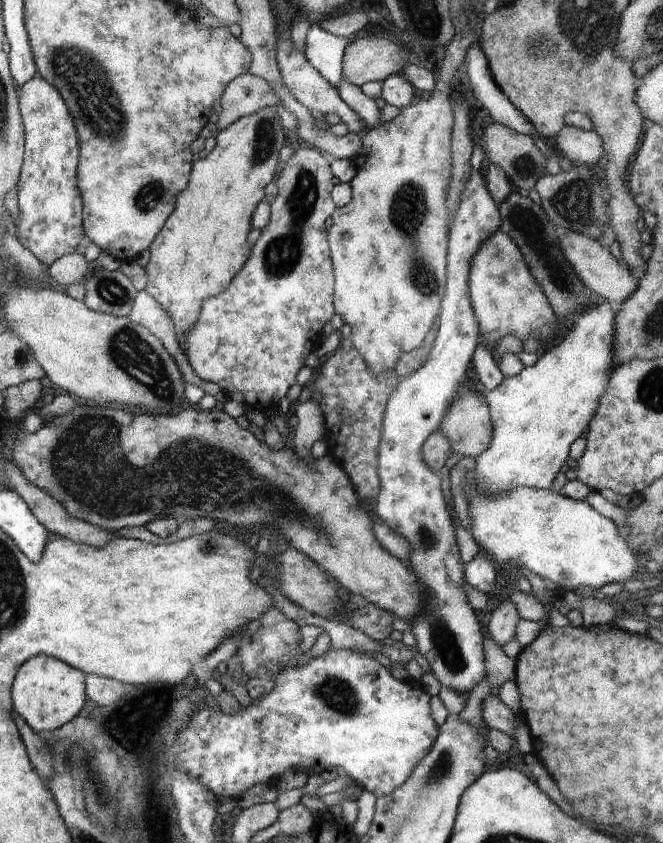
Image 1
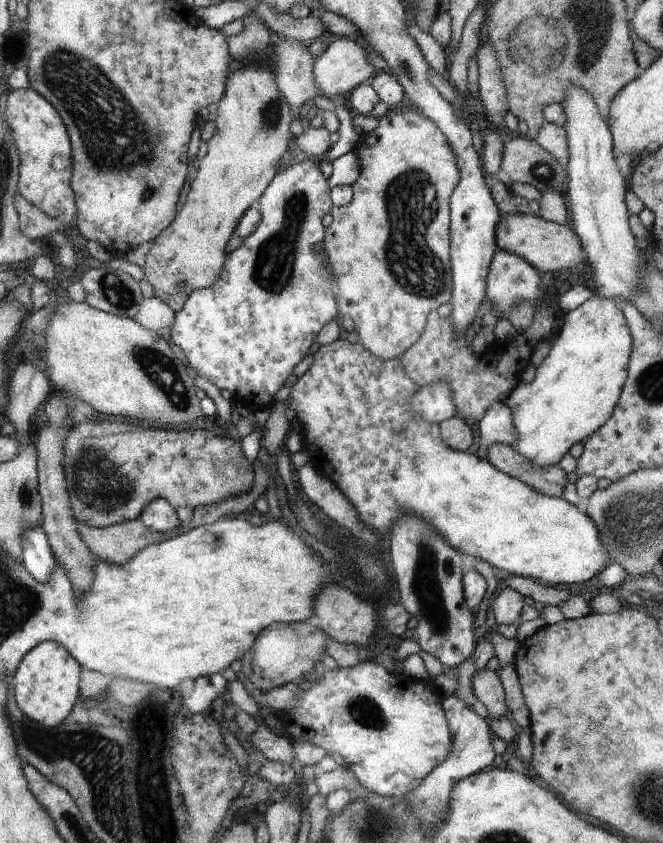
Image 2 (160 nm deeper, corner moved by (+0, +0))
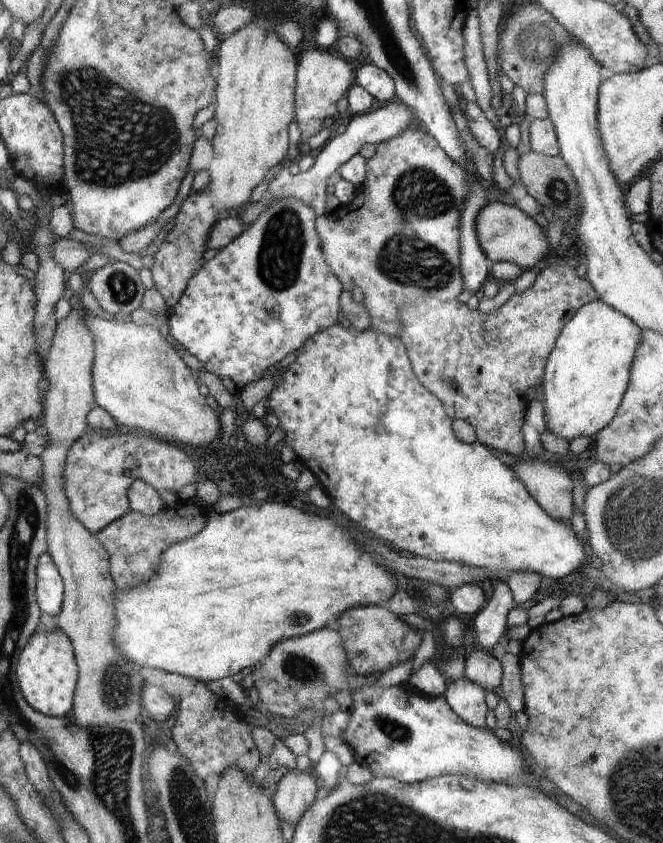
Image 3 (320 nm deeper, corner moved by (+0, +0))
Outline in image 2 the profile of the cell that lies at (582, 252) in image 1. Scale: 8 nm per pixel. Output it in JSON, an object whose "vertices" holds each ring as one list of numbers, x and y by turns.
{"vertices":[[512,214,508,218,500,217,500,222,496,224,496,246,499,250,506,250,524,258,539,272,555,273,569,270,581,276,587,274,588,260,584,255,584,248,580,244,580,238,568,224,560,226,560,224,530,215]]}

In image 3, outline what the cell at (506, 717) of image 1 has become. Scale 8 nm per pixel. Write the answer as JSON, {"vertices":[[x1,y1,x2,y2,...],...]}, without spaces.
{"vertices":[[486,649,472,651,464,661,464,676,483,686,487,692,499,693,503,670,500,661]]}

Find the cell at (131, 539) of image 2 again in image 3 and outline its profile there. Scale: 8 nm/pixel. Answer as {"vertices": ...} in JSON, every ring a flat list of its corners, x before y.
{"vertices":[[176,497,175,499,172,499,170,501,167,501,167,504,162,510,156,511,156,514,151,515,143,515,136,511,128,511,124,516,121,516,120,518,117,518,114,522,111,522,109,525,106,525,99,533,96,533,94,536,96,537,96,540,104,546,104,548,108,551,109,554,109,565,111,566,111,575,113,576,113,581,116,583,117,588,120,591,127,591,130,589,133,589,134,587,143,585,145,582,148,582,152,577,155,576,157,573,157,570,159,569,161,560,162,560,162,553,173,544,185,541,186,539,189,539,190,537,193,537,194,535,197,535,201,530,204,530,204,527,208,524,209,516,212,514,217,514,214,511,214,506,212,506,213,510,211,512,207,512,203,509,202,505,199,505,198,503,194,503,194,501,190,500,181,500,179,497]]}

